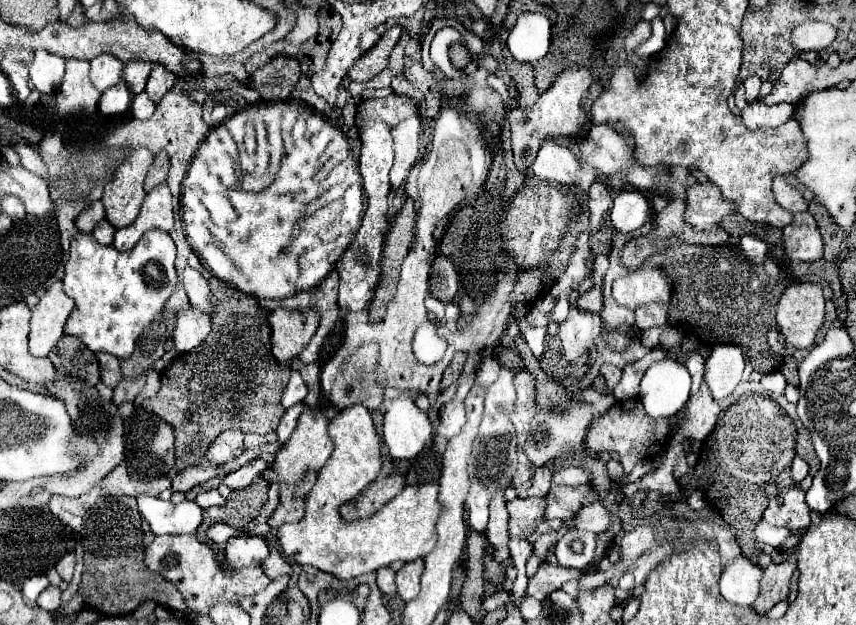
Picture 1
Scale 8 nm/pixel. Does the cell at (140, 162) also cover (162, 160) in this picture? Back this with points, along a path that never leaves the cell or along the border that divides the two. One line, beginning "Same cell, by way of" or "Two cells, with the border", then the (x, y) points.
Two cells, with the border (146, 179), (150, 166), (154, 161), (155, 155)

